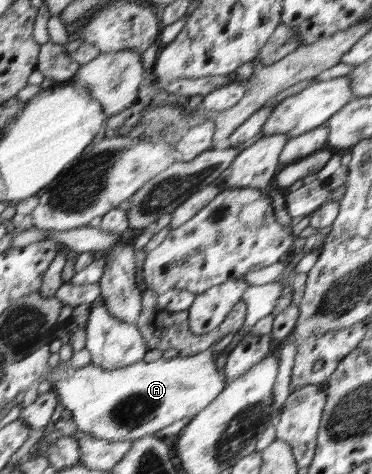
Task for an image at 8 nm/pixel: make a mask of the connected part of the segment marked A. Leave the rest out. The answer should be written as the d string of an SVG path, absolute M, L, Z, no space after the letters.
M215 341L201 354L189 357L174 356L172 359L161 357L150 362L141 359L113 370L101 368L97 364L75 367L69 360L59 360L57 365L47 369L46 373L51 375L53 371L57 371L49 378L51 389L56 392L59 402L65 407L66 414L72 418L79 432L112 442L134 442L145 435L154 435L183 418L195 416L222 393L222 389L226 387L227 377L224 372L216 369L213 360L213 346L217 342L219 341Z

